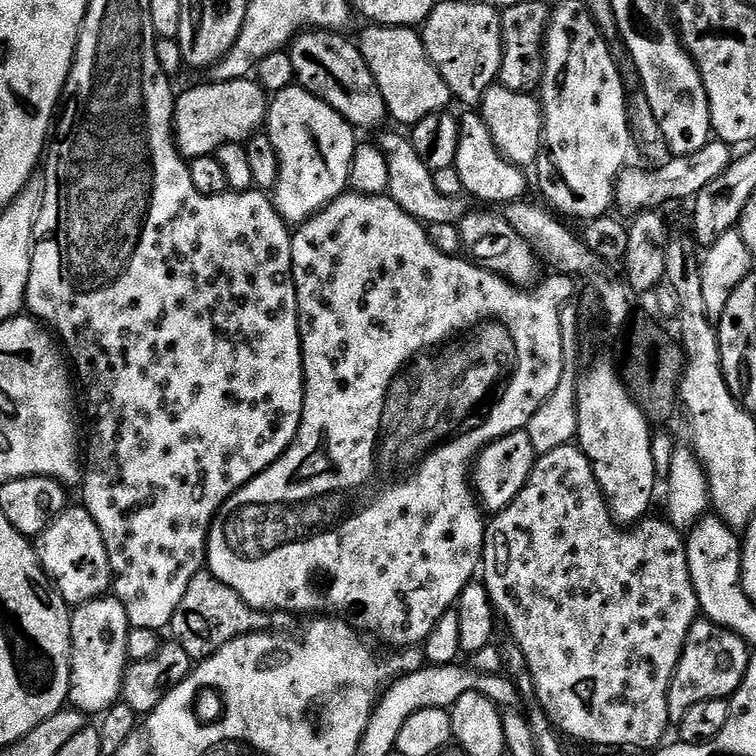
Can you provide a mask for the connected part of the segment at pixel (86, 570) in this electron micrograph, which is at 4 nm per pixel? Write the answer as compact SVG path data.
M83 506L65 508L38 537L34 547L45 575L69 606L96 600L113 587L112 563L108 557L104 535L102 530L98 530L87 508Z

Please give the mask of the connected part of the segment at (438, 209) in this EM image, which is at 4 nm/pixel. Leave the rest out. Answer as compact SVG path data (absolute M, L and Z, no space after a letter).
M383 132L379 133L381 136L380 140L378 139L378 147L385 155L386 165L389 167L387 195L390 199L398 206L402 206L406 214L410 214L425 226L460 222L465 213L469 211L470 205L467 204L469 201L467 199L458 200L455 195L446 197L437 189L434 184L433 171L427 168L421 158L418 158L407 135L399 136L396 132Z

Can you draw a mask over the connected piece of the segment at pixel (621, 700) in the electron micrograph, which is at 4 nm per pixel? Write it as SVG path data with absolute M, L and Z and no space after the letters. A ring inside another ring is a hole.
M572 442L541 455L529 474L525 488L508 506L491 517L491 534L484 537L482 583L488 588L492 604L502 617L503 623L504 620L508 623L508 628L512 631L511 639L515 641L517 648L522 650L524 663L532 675L535 699L540 699L539 707L558 726L560 723L565 737L573 736L576 740L586 740L590 744L617 744L620 748L629 744L632 748L655 749L661 743L659 740L668 732L668 696L672 692L672 679L676 677L676 667L680 665L688 635L696 625L701 610L694 582L690 578L685 537L667 519L652 519L639 521L631 530L621 527L612 517L604 491L592 473L592 464Z

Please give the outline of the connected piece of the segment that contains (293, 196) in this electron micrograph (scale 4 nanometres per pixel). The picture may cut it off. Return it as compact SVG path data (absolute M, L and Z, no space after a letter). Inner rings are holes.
M299 86L287 88L271 97L266 121L266 135L271 140L280 163L280 177L276 180L275 195L278 200L278 195L280 195L281 205L289 204L292 207L286 208L284 205L280 208L280 216L289 226L304 224L308 221L309 210L320 212L330 201L336 200L346 190L340 180L334 180L328 174L306 128L306 122L312 116L312 110L330 110L331 108L325 100L319 100L314 94L310 94ZM303 204L308 207L307 210L300 208Z

